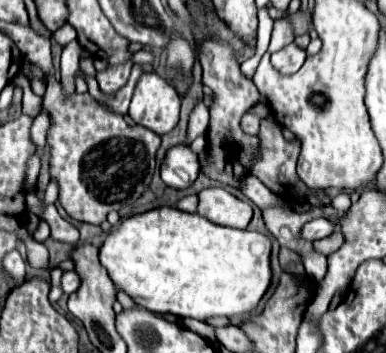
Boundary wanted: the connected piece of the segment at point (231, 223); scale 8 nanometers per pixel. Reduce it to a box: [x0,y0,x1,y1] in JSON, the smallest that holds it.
[198,187,252,229]

